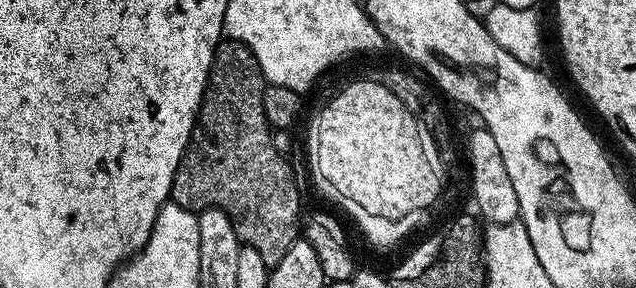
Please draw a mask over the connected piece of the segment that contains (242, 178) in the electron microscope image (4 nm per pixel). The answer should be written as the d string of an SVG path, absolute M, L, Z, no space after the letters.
M220 42L215 48L197 122L191 130L191 140L187 142L173 177L170 202L196 213L210 207L221 209L229 221L233 221L240 244L257 249L270 269L279 264L285 253L289 253L289 245L300 238L301 215L299 219L299 183L295 180L295 171L287 164L288 156L277 153L273 147L273 128L266 119L262 101L264 86L261 65L257 65L257 57L253 57L251 50L244 43Z

